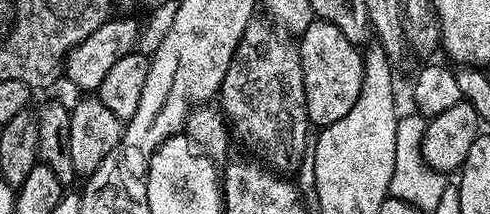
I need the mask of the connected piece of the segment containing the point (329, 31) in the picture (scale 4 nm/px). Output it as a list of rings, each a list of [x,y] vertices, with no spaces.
[[[319,20],[312,21],[306,32],[299,35],[298,45],[309,123],[313,127],[323,128],[334,124],[334,120],[342,120],[342,116],[354,108],[354,100],[358,100],[362,92],[364,59],[361,51],[353,42],[346,40],[334,24]]]

